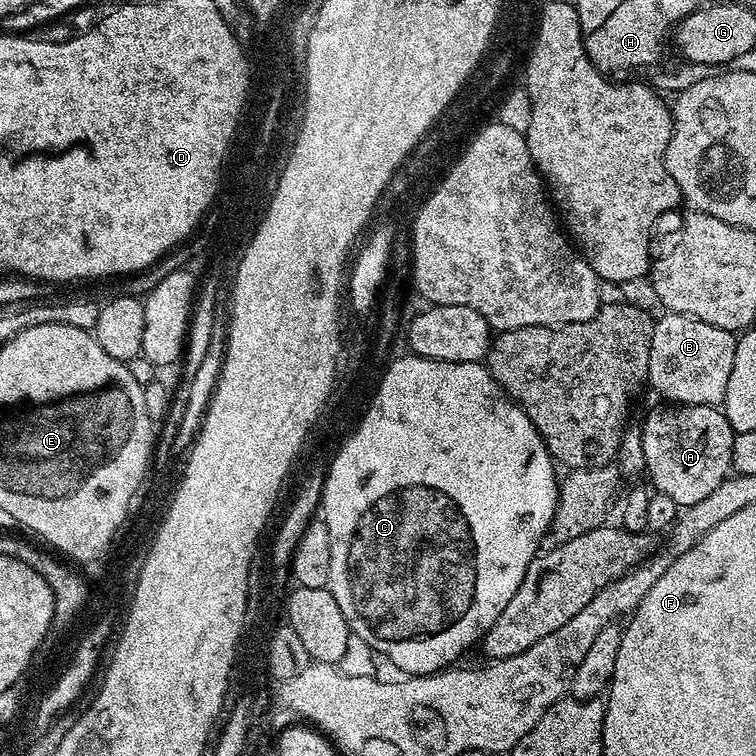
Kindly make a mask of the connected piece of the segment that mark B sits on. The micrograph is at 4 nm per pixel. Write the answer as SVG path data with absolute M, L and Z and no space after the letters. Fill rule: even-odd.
M666 312L654 322L654 335L650 342L650 359L647 363L647 383L672 404L710 405L717 407L724 401L726 385L734 364L734 350L737 337L735 333L710 326L694 316L680 312Z

